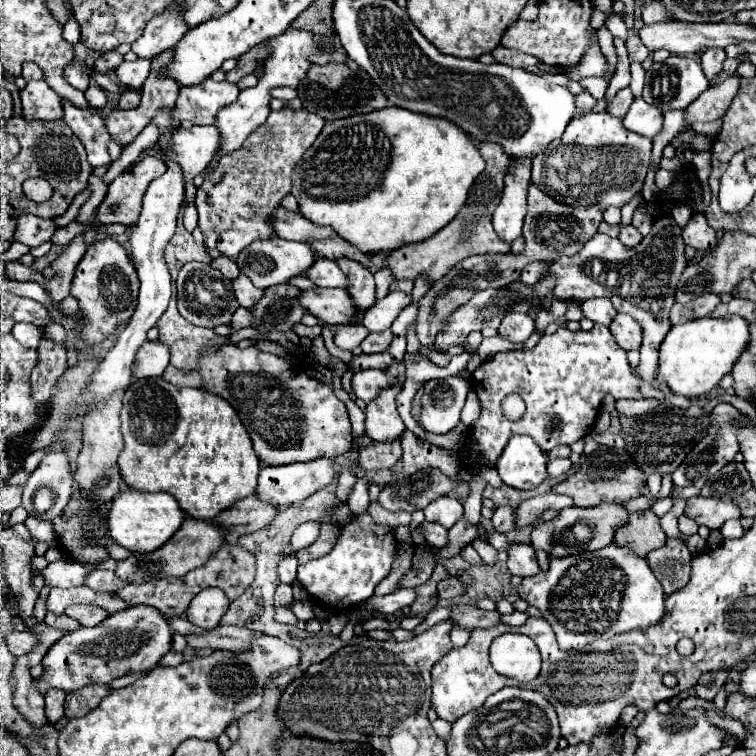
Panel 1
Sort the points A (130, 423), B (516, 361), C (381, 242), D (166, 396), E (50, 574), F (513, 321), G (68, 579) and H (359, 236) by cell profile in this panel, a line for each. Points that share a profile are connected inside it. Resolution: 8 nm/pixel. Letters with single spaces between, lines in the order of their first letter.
A D
B
C H
E G
F

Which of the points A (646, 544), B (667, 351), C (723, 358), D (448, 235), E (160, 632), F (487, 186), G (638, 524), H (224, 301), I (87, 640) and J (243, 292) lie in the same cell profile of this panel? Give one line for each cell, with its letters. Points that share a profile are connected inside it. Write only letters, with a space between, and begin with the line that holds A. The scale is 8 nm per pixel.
A G
B C
D F
E I
H
J

